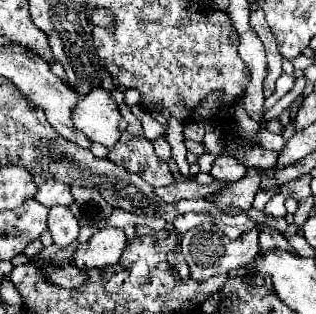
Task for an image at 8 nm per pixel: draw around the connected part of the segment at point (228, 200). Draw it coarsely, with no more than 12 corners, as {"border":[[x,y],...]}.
{"border":[[249,168],[245,178],[225,184],[215,206],[249,210],[259,190],[261,168]]}

